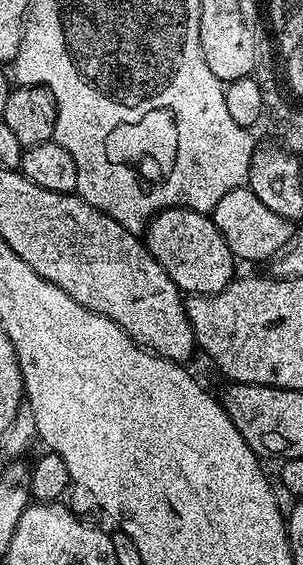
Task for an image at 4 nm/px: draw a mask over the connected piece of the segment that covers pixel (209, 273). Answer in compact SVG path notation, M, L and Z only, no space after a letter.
M162 209L151 219L145 230L145 244L153 259L165 267L169 279L173 279L180 291L187 295L206 295L219 293L236 276L237 258L229 251L229 243L217 231L214 220L208 214L198 213L192 209Z

